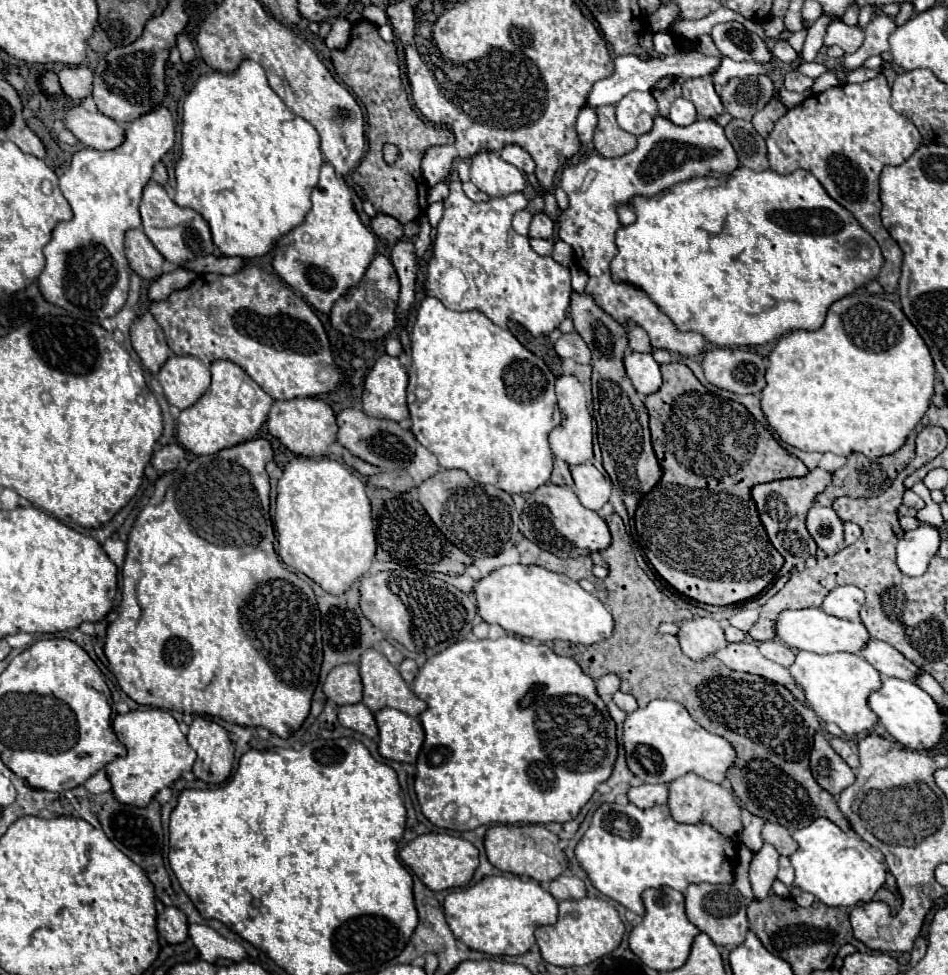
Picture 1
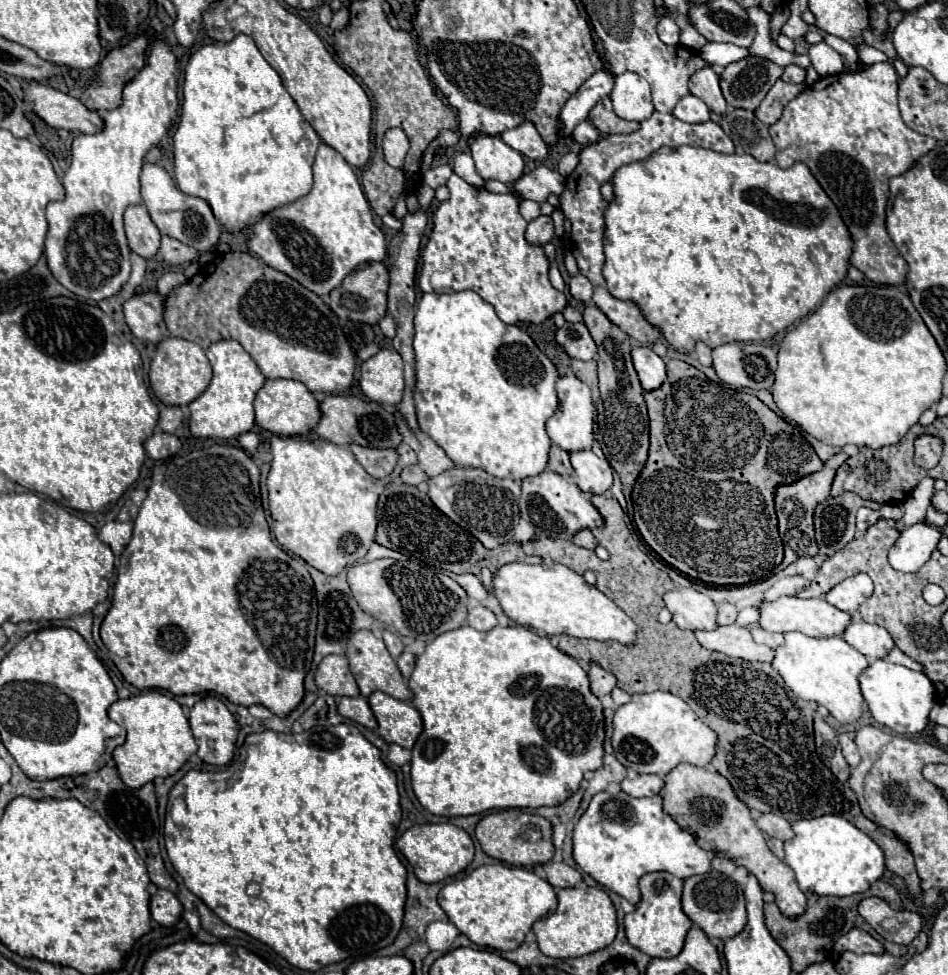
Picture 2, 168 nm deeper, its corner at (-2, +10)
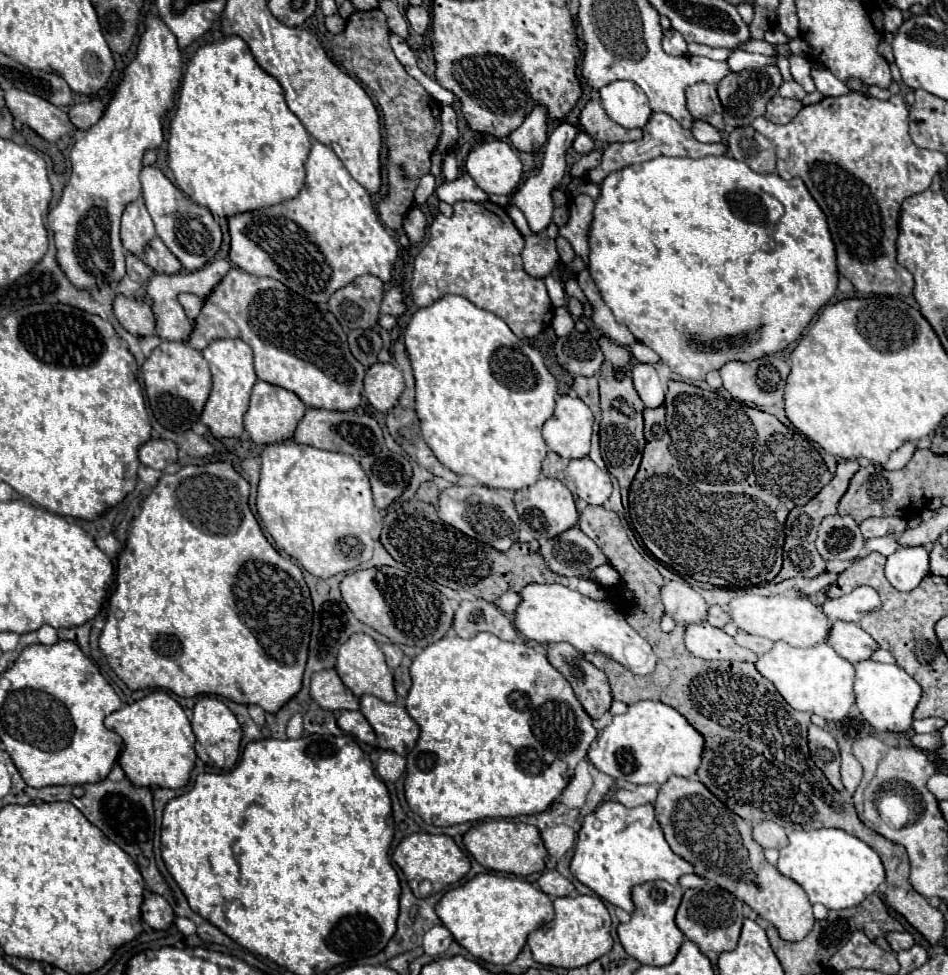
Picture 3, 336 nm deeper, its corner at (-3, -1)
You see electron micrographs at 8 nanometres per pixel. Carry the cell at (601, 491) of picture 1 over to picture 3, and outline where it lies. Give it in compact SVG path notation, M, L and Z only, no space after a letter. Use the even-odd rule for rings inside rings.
M589 457L569 461L567 479L575 483L577 495L589 505L603 505L611 495L611 475L599 469Z

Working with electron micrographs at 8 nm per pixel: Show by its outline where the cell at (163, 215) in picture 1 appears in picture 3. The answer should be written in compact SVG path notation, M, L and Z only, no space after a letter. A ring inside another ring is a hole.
M155 165L143 167L139 179L143 185L143 200L155 223L157 235L167 245L167 249L179 259L179 263L187 271L195 271L203 267L209 259L213 259L221 247L221 229L219 223L213 219L211 211L207 207L193 203Z

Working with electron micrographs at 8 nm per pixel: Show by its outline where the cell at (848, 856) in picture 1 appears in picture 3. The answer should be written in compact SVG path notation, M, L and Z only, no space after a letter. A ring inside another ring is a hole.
M843 829L793 831L789 845L779 851L777 871L799 883L809 895L811 905L821 903L827 909L845 909L859 905L867 895L875 893L885 881L885 871L879 855L855 835Z

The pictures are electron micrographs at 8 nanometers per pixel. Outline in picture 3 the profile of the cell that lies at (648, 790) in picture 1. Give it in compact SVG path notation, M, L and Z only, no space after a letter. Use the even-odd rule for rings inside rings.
M637 785L631 791L617 789L615 799L619 803L623 803L625 807L639 807L639 805L645 805L645 803L655 803L657 791L659 791L657 785Z

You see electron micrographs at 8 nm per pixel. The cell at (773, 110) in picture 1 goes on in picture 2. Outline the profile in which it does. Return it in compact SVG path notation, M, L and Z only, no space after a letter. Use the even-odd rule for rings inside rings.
M778 80L778 82L770 88L770 92L766 94L766 98L760 102L760 106L754 110L756 118L758 118L762 124L766 124L766 126L776 124L776 122L780 120L780 116L782 116L784 106L786 106L790 100L794 100L804 88L806 88L804 84L788 84L788 82L784 82L784 80Z

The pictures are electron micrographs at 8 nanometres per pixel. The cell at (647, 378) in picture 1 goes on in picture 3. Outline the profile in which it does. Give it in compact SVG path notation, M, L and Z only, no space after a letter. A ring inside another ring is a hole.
M637 363L631 373L633 373L633 385L635 385L641 401L645 403L645 407L649 407L649 409L661 407L665 401L667 387L659 379L655 367L645 365L645 363Z

